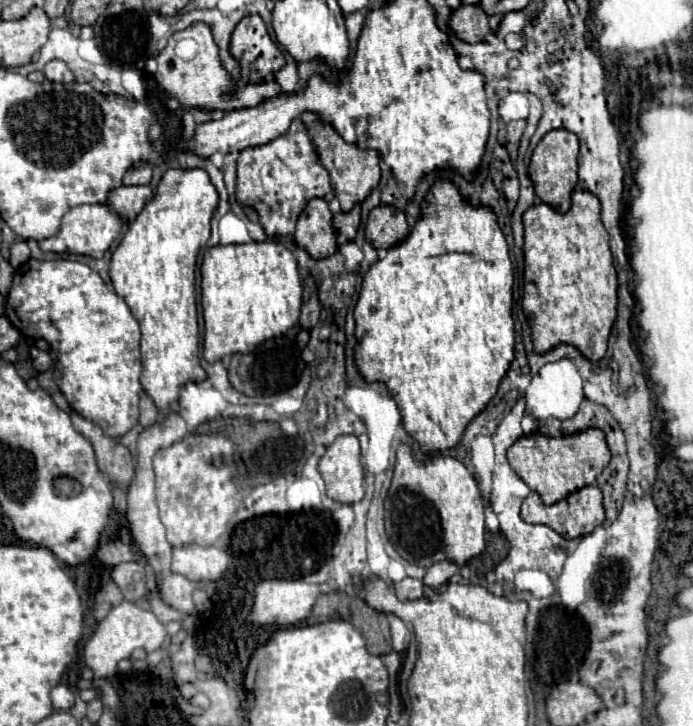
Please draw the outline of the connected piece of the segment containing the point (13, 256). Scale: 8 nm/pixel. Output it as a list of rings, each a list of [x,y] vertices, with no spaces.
[[[18,240],[10,246],[10,264],[14,268],[22,266],[26,260],[30,260],[30,248],[26,244],[26,240]]]

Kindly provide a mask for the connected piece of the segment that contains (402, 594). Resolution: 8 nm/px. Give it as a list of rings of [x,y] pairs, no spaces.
[[[404,578],[402,582],[394,584],[396,596],[400,600],[418,600],[418,598],[422,598],[424,596],[422,588],[424,588],[422,580],[416,580],[416,578]]]

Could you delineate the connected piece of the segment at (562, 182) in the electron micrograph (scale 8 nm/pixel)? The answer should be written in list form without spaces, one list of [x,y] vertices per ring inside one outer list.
[[[552,130],[538,142],[530,160],[528,172],[534,182],[536,196],[540,196],[542,202],[550,204],[558,212],[568,212],[572,206],[570,194],[578,184],[578,148],[580,148],[580,142],[576,134],[568,130]]]

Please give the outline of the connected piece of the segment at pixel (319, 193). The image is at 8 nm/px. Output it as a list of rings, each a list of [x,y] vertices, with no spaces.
[[[294,118],[288,132],[274,138],[272,142],[256,148],[242,150],[238,156],[238,178],[236,178],[236,202],[244,208],[250,206],[258,212],[260,224],[268,236],[292,234],[300,212],[312,198],[326,202],[334,200],[328,170],[322,166],[316,146],[312,144],[306,126],[300,118]]]

